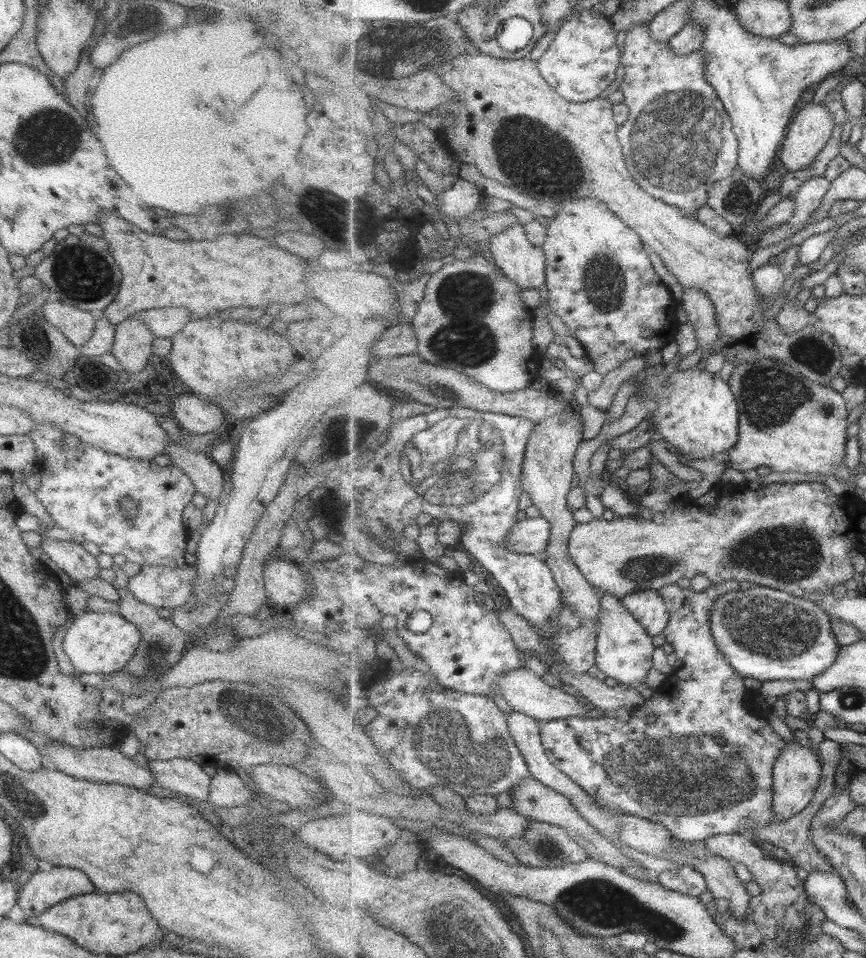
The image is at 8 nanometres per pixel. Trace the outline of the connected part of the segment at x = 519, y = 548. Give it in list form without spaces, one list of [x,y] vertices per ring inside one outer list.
[[[540,514],[538,517],[518,521],[513,532],[505,539],[505,548],[521,554],[545,555],[550,542],[550,522]]]

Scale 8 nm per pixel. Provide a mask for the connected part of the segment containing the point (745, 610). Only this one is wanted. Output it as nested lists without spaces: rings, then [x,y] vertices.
[[[752,585],[747,590],[736,590],[722,596],[712,610],[712,630],[718,647],[735,672],[761,683],[771,680],[812,680],[835,664],[844,646],[838,641],[830,614],[815,601],[797,598],[784,590]]]

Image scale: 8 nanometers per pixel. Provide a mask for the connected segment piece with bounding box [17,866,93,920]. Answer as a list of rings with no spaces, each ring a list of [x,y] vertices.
[[[55,866],[49,872],[29,872],[20,885],[17,905],[22,909],[25,920],[38,916],[59,902],[93,892],[91,882],[83,872]]]

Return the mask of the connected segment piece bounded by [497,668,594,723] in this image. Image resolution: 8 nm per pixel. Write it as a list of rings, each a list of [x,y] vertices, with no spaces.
[[[521,668],[512,670],[508,674],[503,674],[498,679],[498,692],[504,697],[504,700],[512,710],[532,716],[534,719],[539,720],[540,723],[549,720],[559,720],[559,718],[567,718],[568,716],[593,718],[589,717],[589,715],[593,716],[594,713],[587,713],[589,709],[583,703],[579,702],[575,698],[575,695],[565,693],[559,690],[559,688],[553,688],[553,686],[545,684],[545,680],[533,674],[529,669]]]

